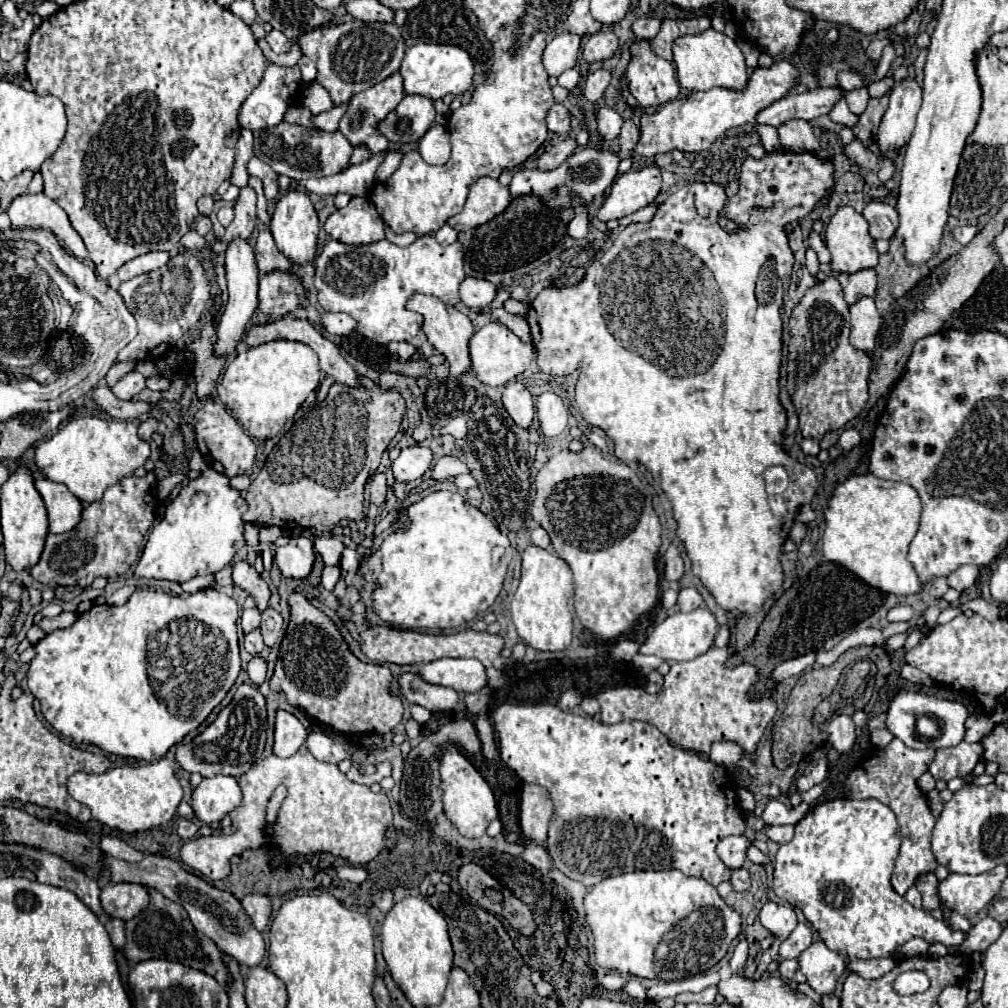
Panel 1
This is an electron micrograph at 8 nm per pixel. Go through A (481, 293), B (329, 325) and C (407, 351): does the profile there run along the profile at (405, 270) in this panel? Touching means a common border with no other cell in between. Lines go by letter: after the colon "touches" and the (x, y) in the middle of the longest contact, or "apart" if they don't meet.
A: touches (459, 288)
B: touches (343, 312)
C: touches (397, 341)

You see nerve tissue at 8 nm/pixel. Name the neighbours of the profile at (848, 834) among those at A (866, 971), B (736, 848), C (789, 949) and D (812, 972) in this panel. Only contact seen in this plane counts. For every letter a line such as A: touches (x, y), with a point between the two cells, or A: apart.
A: touches (867, 958)
B: apart
C: touches (811, 929)
D: touches (833, 950)

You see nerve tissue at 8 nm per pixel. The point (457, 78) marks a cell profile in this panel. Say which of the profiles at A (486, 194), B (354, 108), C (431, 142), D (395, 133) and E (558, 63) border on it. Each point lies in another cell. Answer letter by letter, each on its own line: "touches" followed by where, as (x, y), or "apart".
A: apart
B: touches (402, 82)
C: apart
D: touches (420, 94)
E: apart

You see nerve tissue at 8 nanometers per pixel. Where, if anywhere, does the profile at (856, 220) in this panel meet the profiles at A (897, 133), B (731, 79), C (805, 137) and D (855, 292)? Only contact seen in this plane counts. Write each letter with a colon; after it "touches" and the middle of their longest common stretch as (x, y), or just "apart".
A: apart
B: apart
C: apart
D: touches (854, 272)

